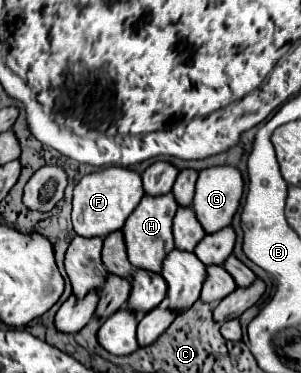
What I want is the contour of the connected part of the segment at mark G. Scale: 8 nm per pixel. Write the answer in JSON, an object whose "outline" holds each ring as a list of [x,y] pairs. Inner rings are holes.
{"outline":[[[212,166],[200,172],[192,208],[208,234],[232,222],[242,194],[244,178],[236,166]]]}

